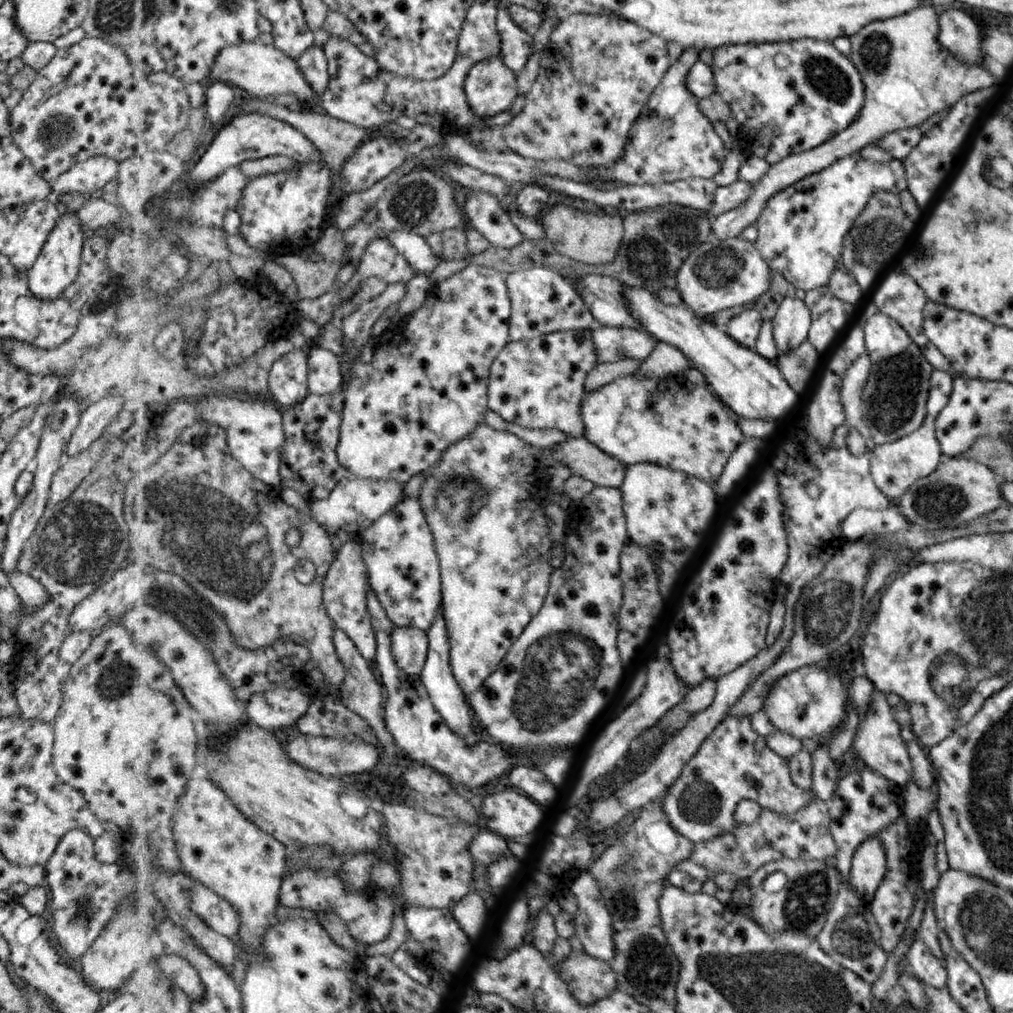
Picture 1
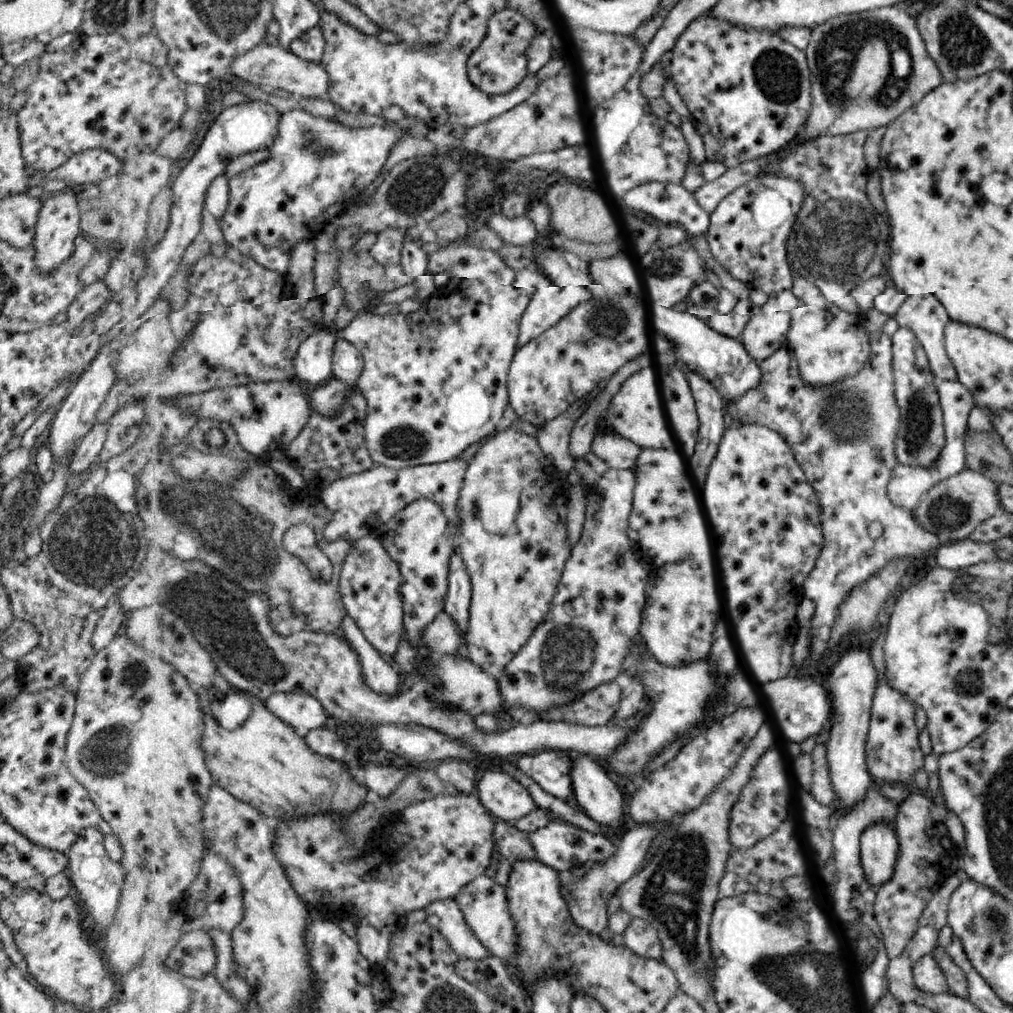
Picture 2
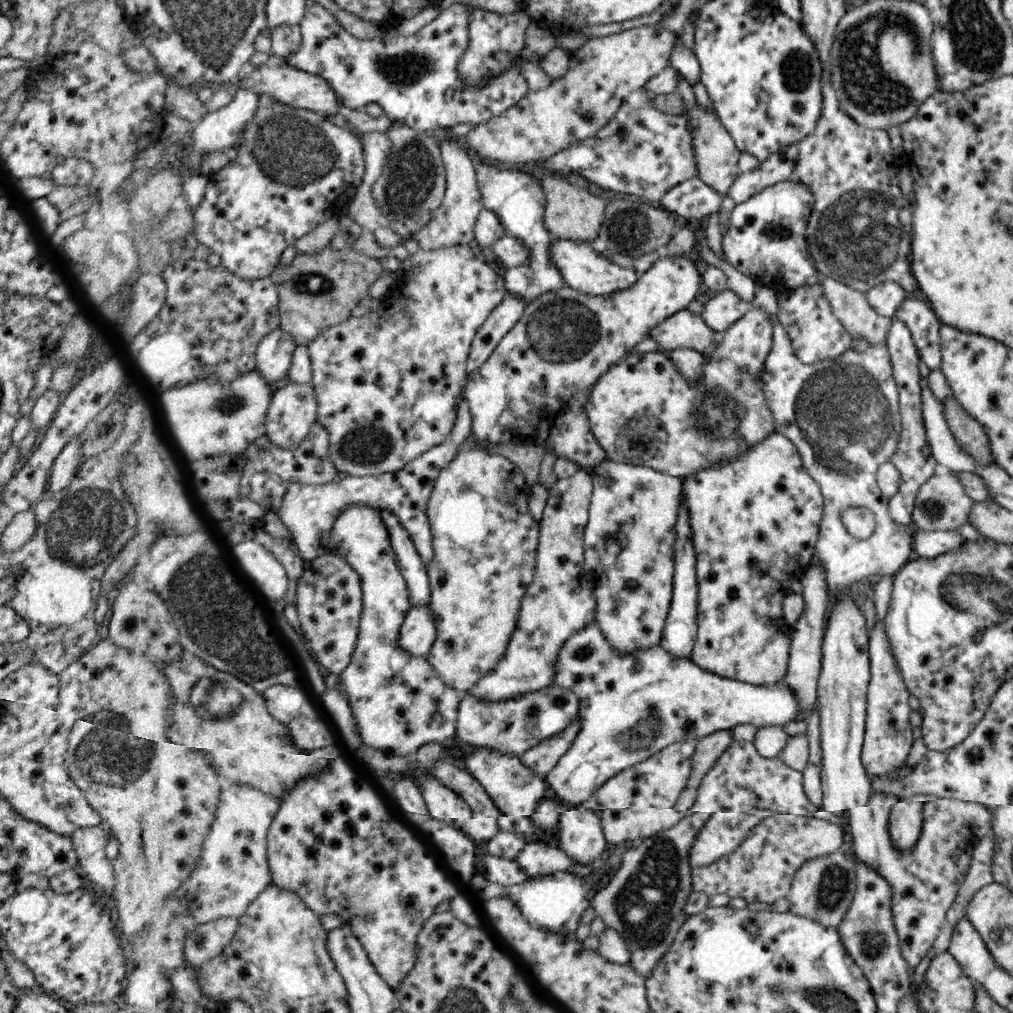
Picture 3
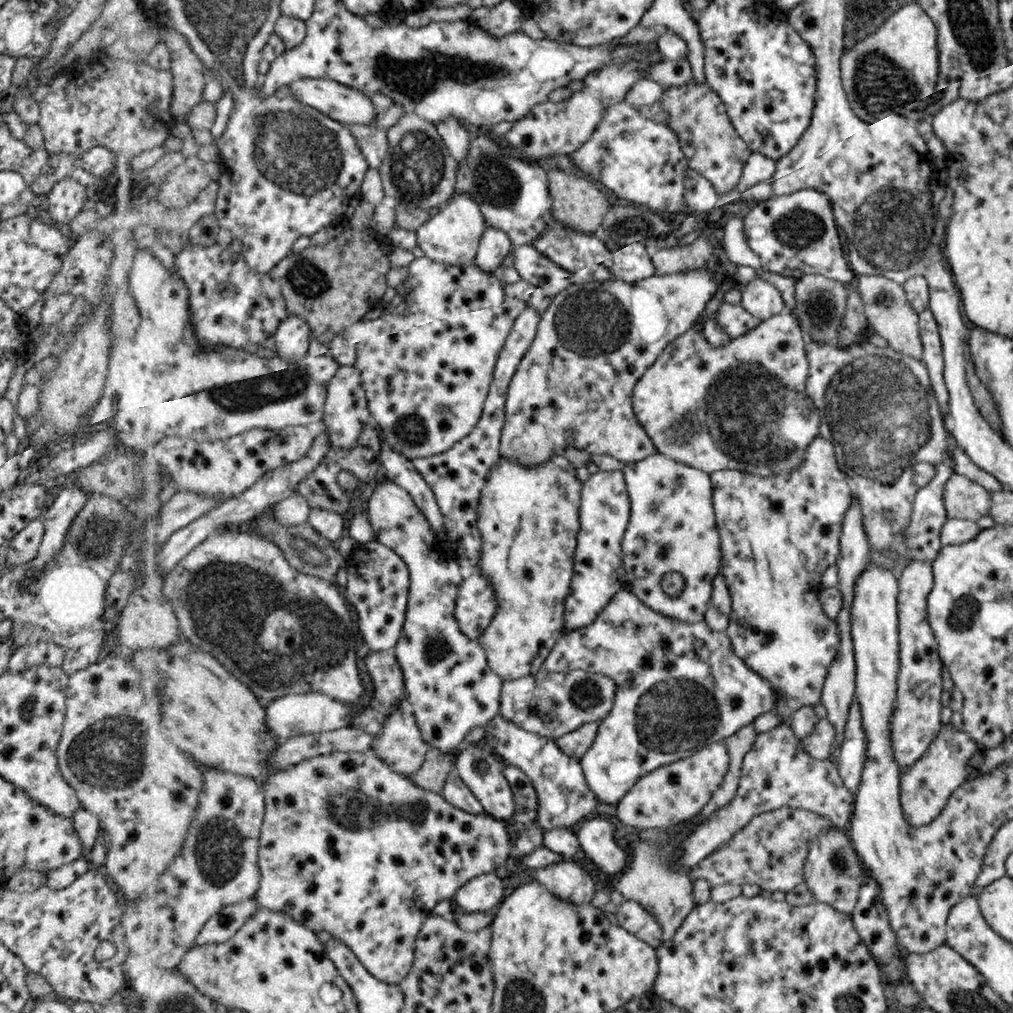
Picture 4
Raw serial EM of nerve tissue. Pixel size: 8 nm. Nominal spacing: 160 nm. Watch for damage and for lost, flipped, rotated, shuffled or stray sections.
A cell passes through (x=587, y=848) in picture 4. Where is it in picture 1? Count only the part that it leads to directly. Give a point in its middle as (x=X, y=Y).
(x=568, y=668)

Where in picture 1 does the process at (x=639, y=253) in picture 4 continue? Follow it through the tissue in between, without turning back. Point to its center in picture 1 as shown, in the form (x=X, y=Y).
(x=751, y=386)

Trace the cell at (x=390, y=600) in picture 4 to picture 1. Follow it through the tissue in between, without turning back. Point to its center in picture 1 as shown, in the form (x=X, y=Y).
(x=349, y=583)

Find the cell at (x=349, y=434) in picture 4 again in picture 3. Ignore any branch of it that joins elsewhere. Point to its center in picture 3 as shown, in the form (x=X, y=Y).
(x=293, y=416)

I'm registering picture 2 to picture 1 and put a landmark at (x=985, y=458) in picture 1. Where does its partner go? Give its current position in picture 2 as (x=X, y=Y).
(x=998, y=468)

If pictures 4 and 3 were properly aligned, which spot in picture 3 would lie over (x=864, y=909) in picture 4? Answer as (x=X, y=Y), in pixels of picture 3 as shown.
(x=859, y=918)

